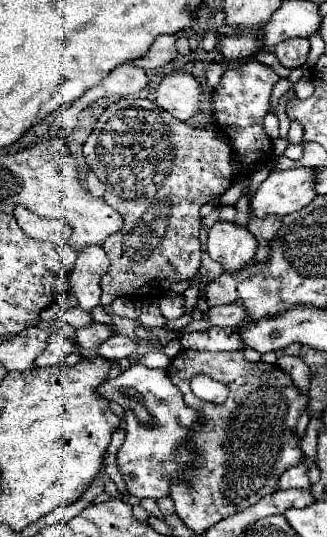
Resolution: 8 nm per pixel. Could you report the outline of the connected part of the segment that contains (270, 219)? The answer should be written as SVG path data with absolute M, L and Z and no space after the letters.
M248 213L248 227L252 229L254 237L258 239L258 253L254 255L254 261L266 261L268 259L268 241L274 239L276 231L280 229L282 219L274 219L274 215L268 215L266 219L254 219L254 215Z

